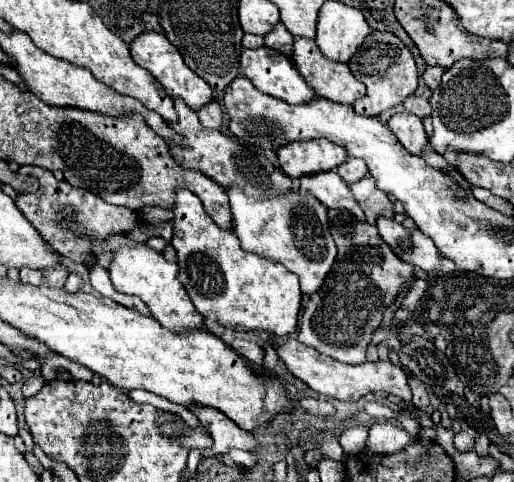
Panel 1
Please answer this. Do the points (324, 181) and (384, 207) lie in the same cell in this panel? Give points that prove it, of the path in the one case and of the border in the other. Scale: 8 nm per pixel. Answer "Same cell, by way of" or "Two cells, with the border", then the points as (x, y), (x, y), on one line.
Two cells, with the border (349, 185), (354, 200), (356, 200), (356, 202), (359, 204), (359, 207), (364, 211), (365, 221)

